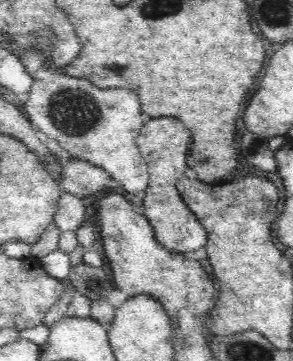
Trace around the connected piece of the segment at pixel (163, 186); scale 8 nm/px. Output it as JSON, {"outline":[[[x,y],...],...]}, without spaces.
{"outline":[[[172,116],[154,118],[150,122],[145,121],[138,135],[137,145],[150,174],[149,187],[140,210],[149,219],[157,241],[162,247],[176,252],[190,253],[202,246],[205,247],[208,233],[177,190],[177,180],[184,177],[184,170],[188,167],[186,162],[190,146],[188,128],[178,118]]]}

